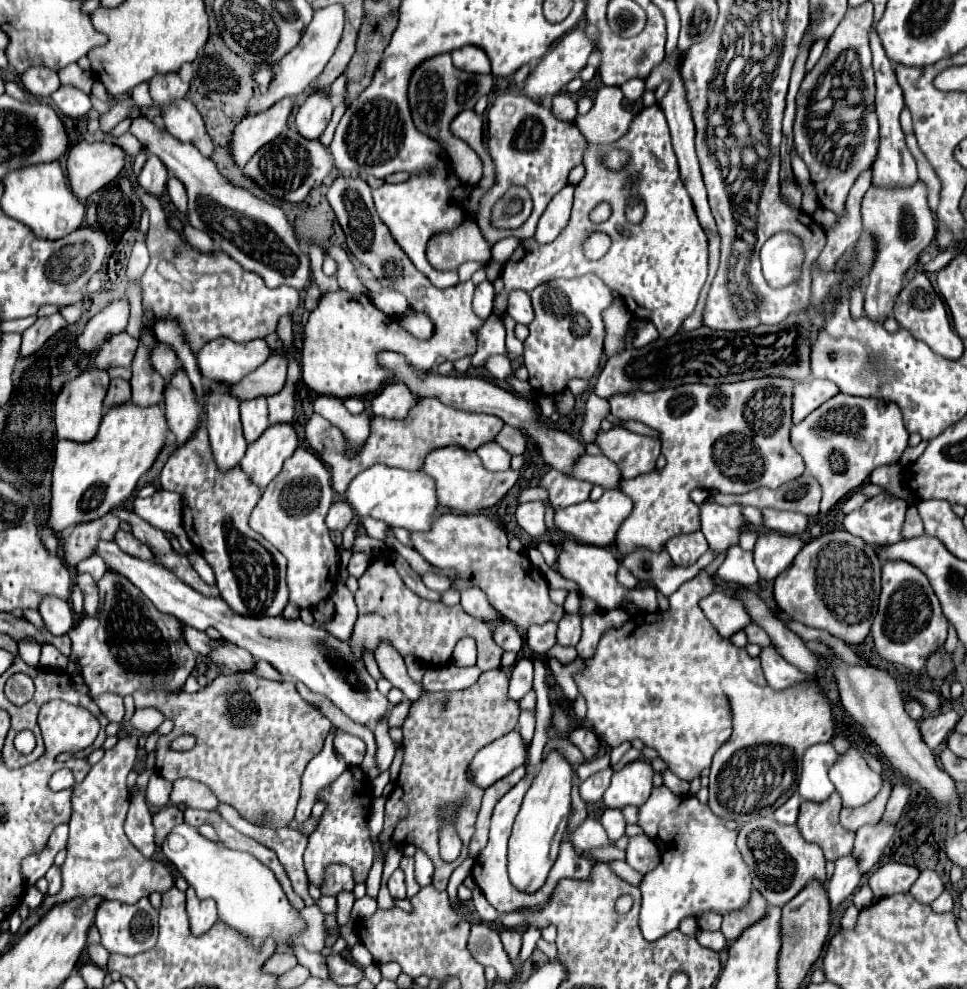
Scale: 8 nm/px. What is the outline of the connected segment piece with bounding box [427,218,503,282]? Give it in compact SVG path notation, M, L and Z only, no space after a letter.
M471 218L463 220L455 230L435 234L427 244L427 260L435 270L457 270L463 262L485 262L487 280L495 282L503 264L489 262L491 248L481 240L479 230Z

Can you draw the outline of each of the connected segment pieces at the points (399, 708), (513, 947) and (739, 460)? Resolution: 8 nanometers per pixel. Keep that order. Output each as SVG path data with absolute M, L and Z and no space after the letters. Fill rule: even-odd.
M401 702L401 704L393 706L391 712L389 712L389 724L391 726L401 726L403 720L407 718L407 714L409 714L409 702Z
M503 930L501 932L501 942L505 952L511 956L511 960L515 962L521 950L521 930Z
M757 378L745 380L735 384L721 384L721 386L705 386L705 384L683 384L671 390L657 390L657 392L633 392L633 394L615 394L609 398L611 414L623 420L639 420L653 430L659 432L659 440L653 436L641 436L629 432L625 428L611 428L609 432L599 430L597 446L601 452L619 464L625 478L623 492L633 498L635 510L623 522L617 534L617 548L621 554L633 552L637 548L651 548L659 552L667 540L679 534L691 534L701 530L701 510L690 498L691 490L707 488L719 490L721 494L747 494L761 486L779 488L781 484L795 480L803 474L803 458L791 448L789 430L791 430L791 388L793 380L779 380L779 378ZM661 454L667 458L667 466L657 472L655 462Z

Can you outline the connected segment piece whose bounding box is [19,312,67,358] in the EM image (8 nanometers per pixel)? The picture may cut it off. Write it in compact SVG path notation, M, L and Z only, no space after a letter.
M59 312L53 316L47 316L47 318L37 318L37 322L23 332L19 358L27 358L27 356L35 354L51 336L55 336L65 326L67 326L67 322Z

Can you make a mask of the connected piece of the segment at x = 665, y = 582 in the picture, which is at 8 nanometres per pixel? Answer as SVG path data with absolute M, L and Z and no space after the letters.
M665 547L660 553L641 550L627 554L621 558L621 564L641 582L651 582L653 586L657 586L665 596L671 596L683 582L697 576L699 570L703 568L703 564L689 568L673 566Z

